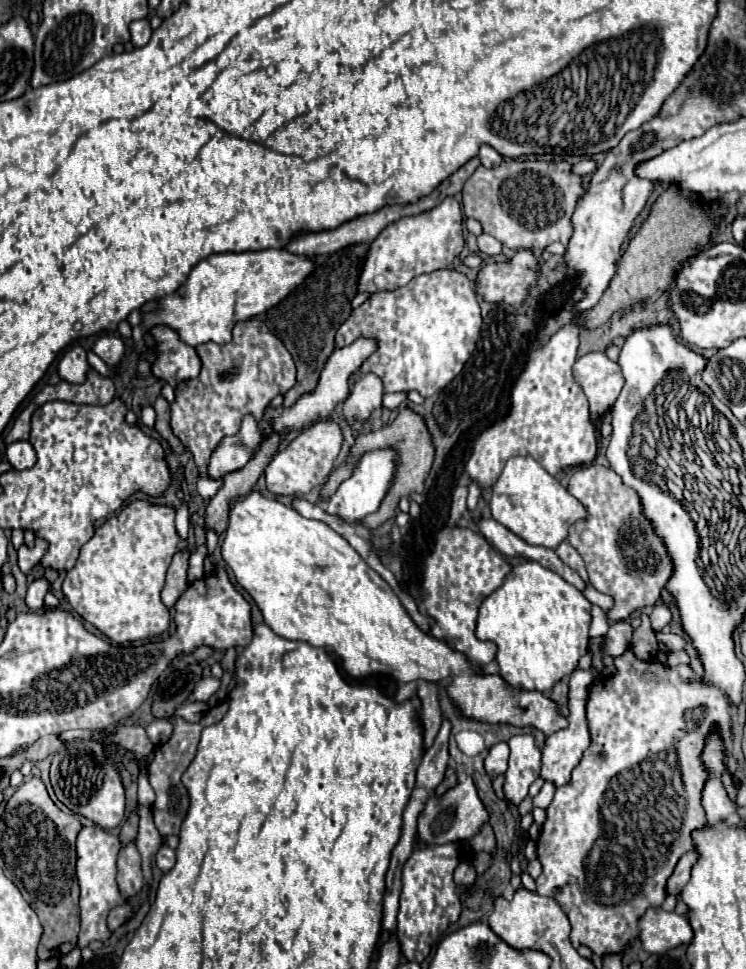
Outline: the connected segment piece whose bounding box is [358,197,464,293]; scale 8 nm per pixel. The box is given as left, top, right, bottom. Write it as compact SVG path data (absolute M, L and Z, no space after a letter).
M454 197L444 199L438 207L414 215L404 217L392 225L388 225L368 249L368 259L364 261L364 271L360 271L358 291L360 293L374 293L380 291L376 285L376 277L382 275L386 279L386 289L398 289L410 283L416 275L432 273L436 269L448 267L464 249L462 237L462 211L460 203Z

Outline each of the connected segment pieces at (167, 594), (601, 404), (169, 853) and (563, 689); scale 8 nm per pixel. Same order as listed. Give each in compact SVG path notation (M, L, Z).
M178 551L172 557L172 563L166 575L166 585L162 589L162 601L166 607L172 607L188 587L188 559L190 559L188 551Z
M590 351L578 357L574 363L574 377L590 401L592 421L596 421L612 407L624 387L620 365L604 357L602 351Z
M162 845L160 851L156 853L156 865L158 865L158 869L166 873L166 871L170 871L174 867L174 863L176 863L174 849L170 849L168 845Z
M562 679L560 683L556 683L550 697L558 703L558 711L566 717L568 715L568 679Z

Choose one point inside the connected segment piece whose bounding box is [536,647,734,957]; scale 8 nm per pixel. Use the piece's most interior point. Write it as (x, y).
(612, 837)

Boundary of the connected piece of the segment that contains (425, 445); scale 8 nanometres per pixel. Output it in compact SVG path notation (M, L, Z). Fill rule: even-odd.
M404 409L396 419L394 423L378 429L378 431L370 431L370 433L364 433L364 435L358 435L356 437L356 443L352 445L350 449L350 457L346 459L346 463L342 463L340 467L336 467L332 471L332 475L328 477L328 481L322 485L320 489L320 499L330 499L338 485L348 479L348 475L352 475L352 471L356 469L356 463L362 459L362 455L366 455L368 451L378 451L378 449L384 449L384 447L392 447L398 451L398 467L396 467L396 473L394 473L394 479L392 479L392 487L388 489L386 497L382 499L382 505L378 511L374 511L372 515L366 515L360 523L368 529L376 529L378 525L382 525L384 521L388 521L392 515L394 515L394 509L398 507L398 501L400 497L408 497L410 493L422 493L424 489L424 479L432 467L432 459L434 459L434 447L430 443L430 435L426 431L426 425L422 421L422 417L418 413L412 413L410 409Z

